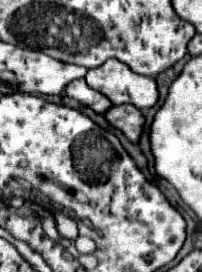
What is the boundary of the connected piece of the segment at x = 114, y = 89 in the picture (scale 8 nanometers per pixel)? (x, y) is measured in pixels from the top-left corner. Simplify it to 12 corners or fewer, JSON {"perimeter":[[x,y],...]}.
{"perimeter":[[108,59],[88,69],[86,83],[114,105],[156,105],[154,77]]}

